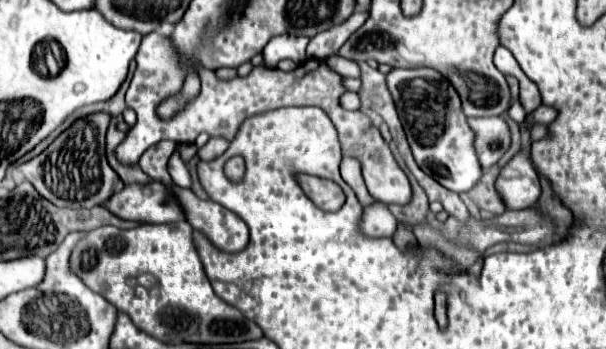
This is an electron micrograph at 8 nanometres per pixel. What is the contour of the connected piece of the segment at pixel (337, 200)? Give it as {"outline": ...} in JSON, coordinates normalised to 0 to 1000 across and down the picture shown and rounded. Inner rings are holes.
{"outline":[[[487,499],[497,544],[520,579],[520,590],[526,590],[530,602],[540,607],[553,607],[566,590],[569,579],[569,556],[566,544],[540,516],[540,510],[526,510],[526,504],[510,504],[510,499]]]}

